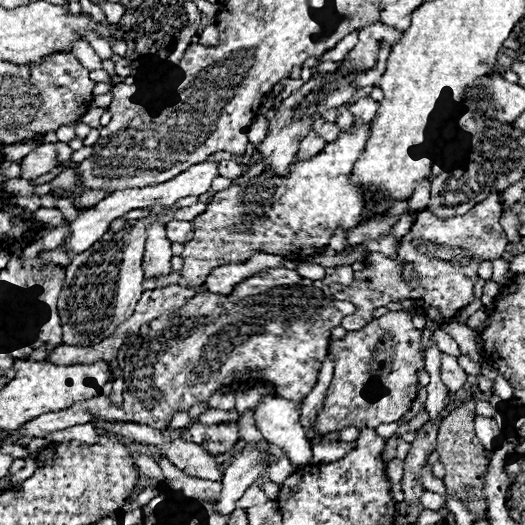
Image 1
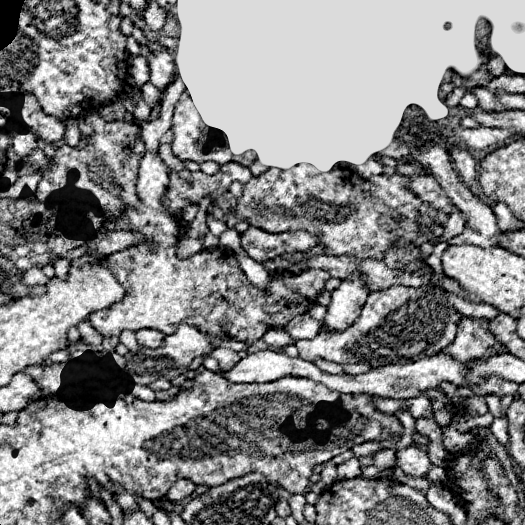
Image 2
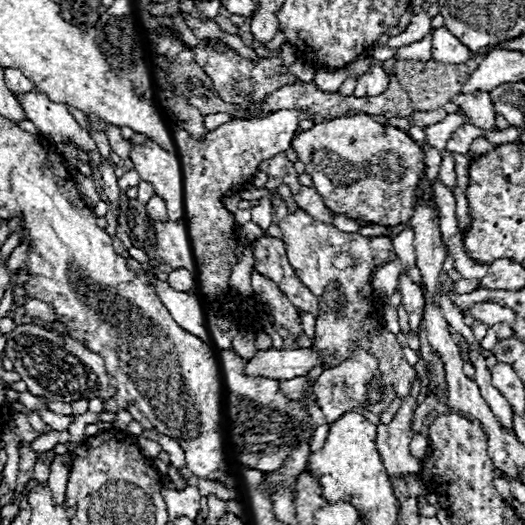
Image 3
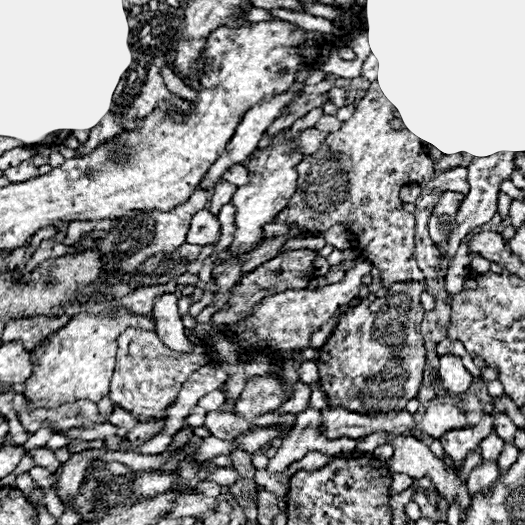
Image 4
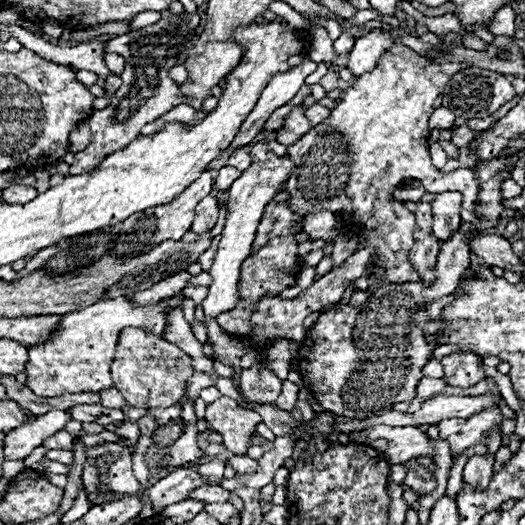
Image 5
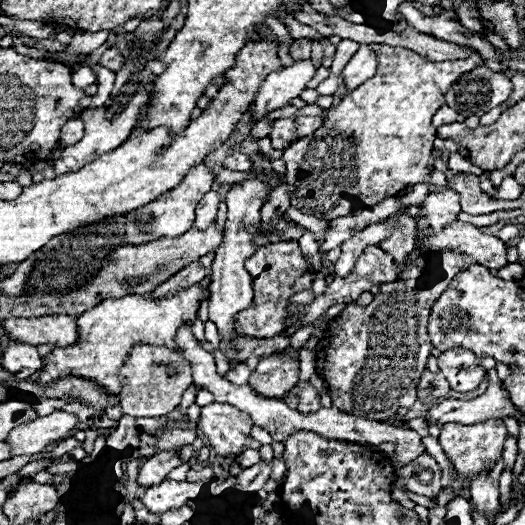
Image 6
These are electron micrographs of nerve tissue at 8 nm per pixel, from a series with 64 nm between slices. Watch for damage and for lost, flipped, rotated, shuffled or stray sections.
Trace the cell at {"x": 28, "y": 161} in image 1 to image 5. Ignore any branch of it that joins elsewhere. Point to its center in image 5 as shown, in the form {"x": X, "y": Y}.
{"x": 16, "y": 194}

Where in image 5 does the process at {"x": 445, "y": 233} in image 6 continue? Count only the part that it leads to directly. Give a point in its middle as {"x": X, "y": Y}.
{"x": 495, "y": 250}

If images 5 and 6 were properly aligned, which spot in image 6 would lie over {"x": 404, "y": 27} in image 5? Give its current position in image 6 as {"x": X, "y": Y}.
{"x": 406, "y": 30}

